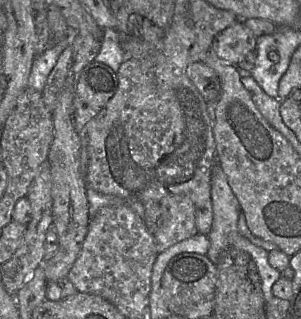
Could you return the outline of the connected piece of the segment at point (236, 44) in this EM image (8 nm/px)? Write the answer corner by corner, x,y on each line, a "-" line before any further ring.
239,20
215,37
212,52
237,66
249,52
256,51
256,47
257,37

